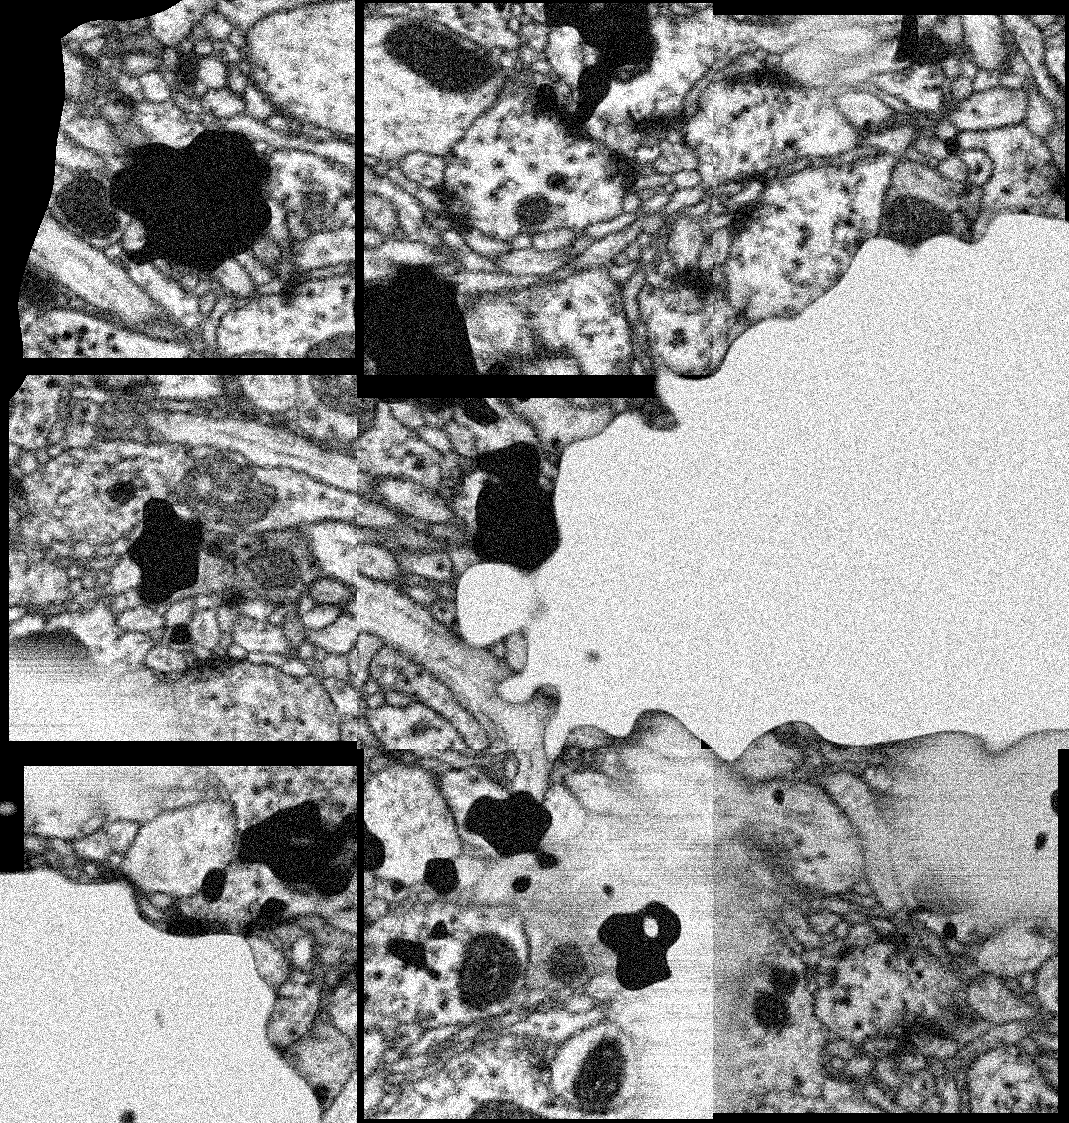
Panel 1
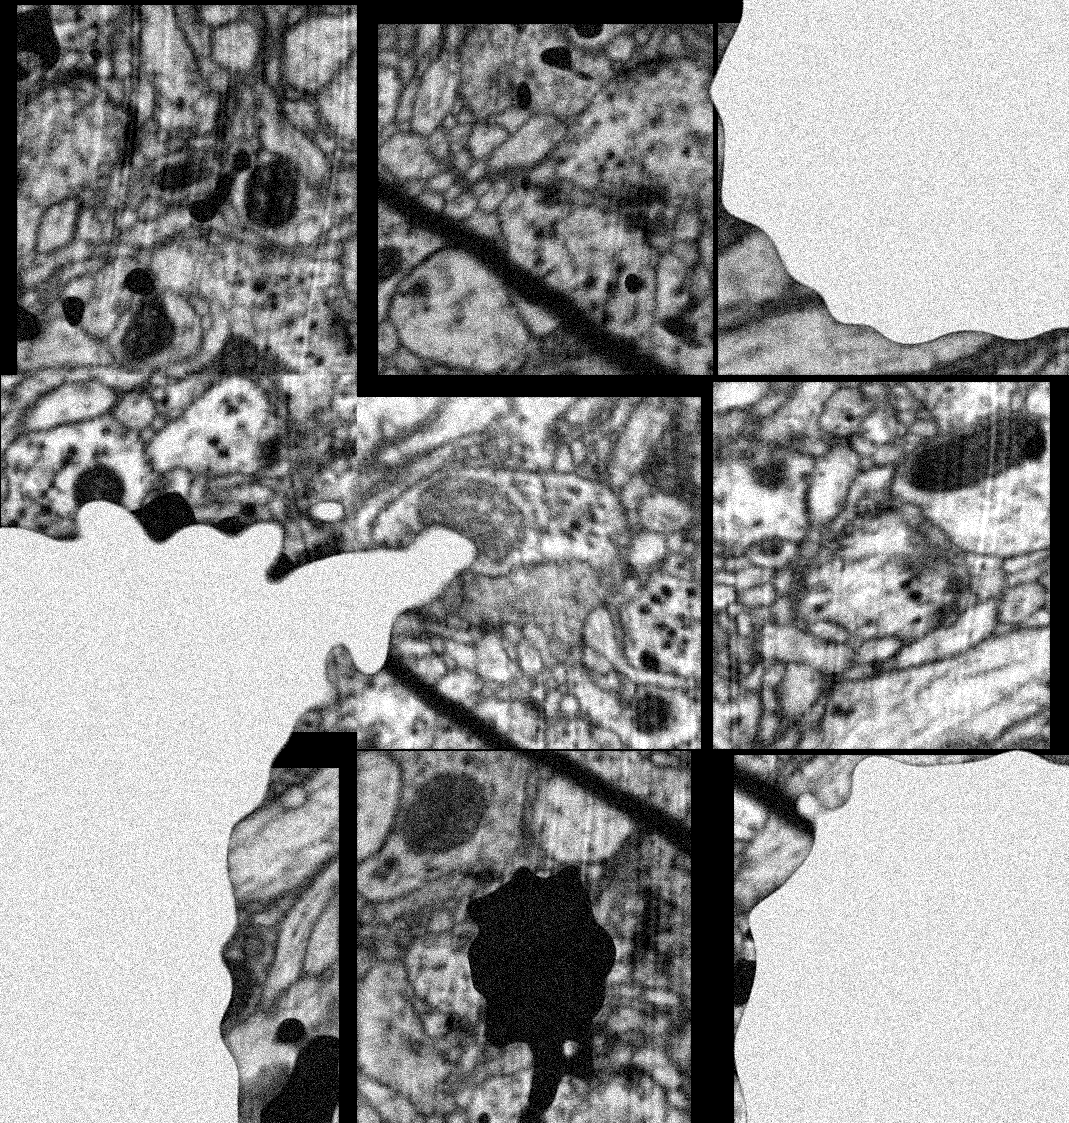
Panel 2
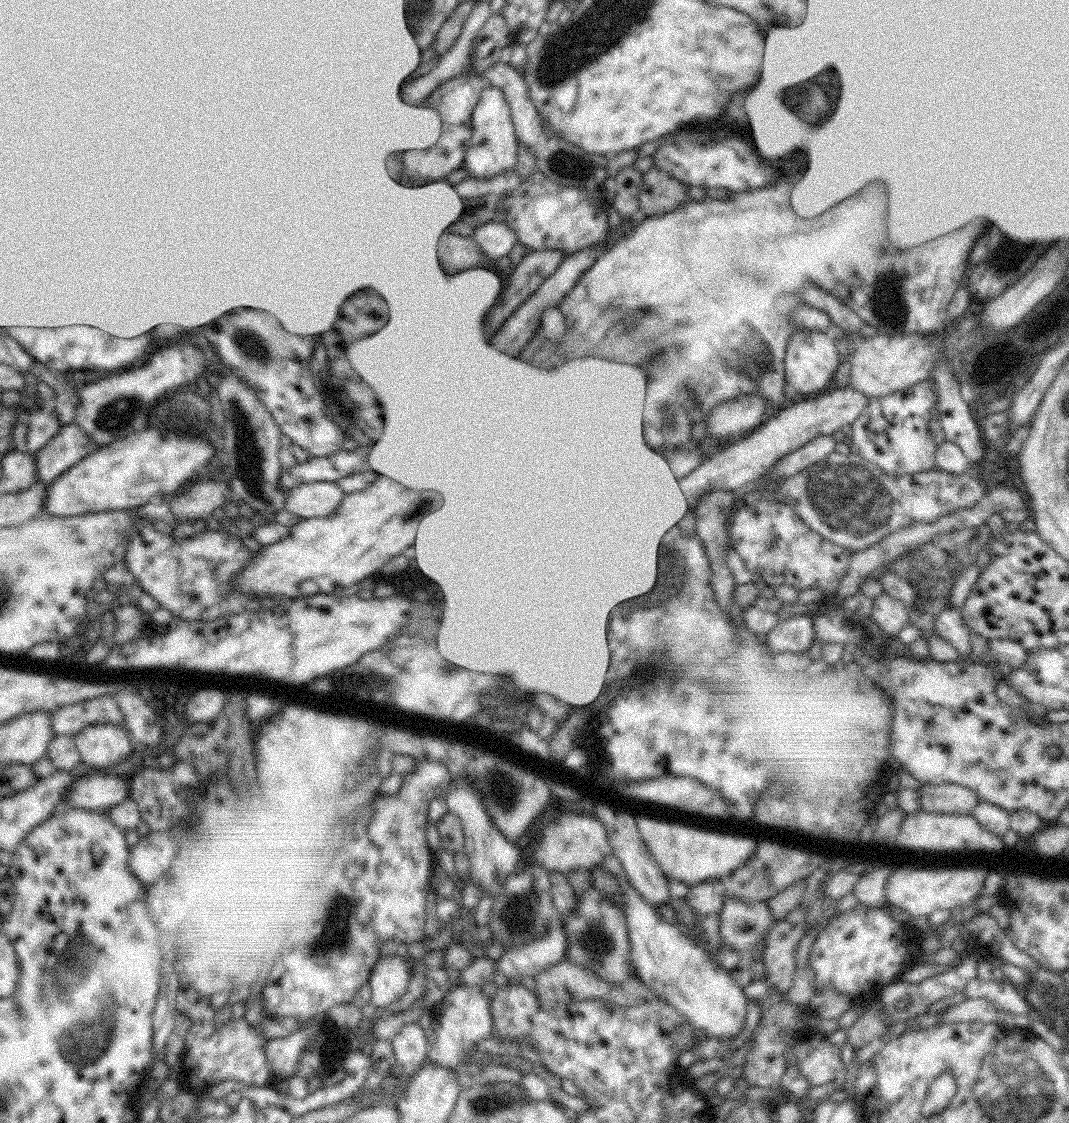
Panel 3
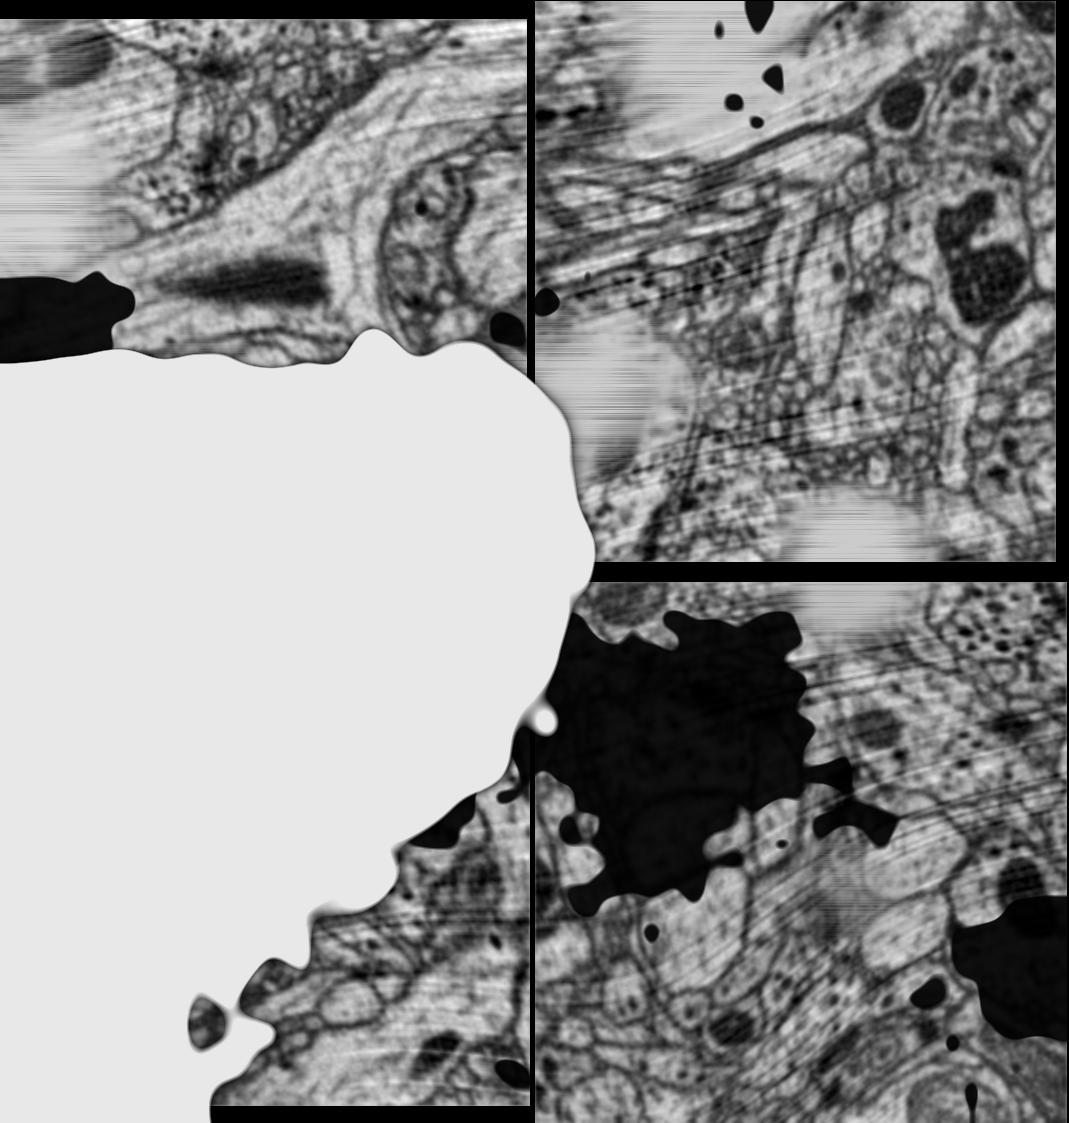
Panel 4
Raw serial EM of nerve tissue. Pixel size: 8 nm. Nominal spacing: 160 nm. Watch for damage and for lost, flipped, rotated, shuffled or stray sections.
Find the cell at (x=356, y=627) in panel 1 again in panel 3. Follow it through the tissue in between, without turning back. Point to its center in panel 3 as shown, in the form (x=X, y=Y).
(x=795, y=635)

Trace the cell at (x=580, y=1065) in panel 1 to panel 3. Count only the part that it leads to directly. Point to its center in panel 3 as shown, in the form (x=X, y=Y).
(x=486, y=1109)

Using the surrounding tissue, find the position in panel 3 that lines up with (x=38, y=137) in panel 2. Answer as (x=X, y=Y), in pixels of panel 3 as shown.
(x=347, y=876)

